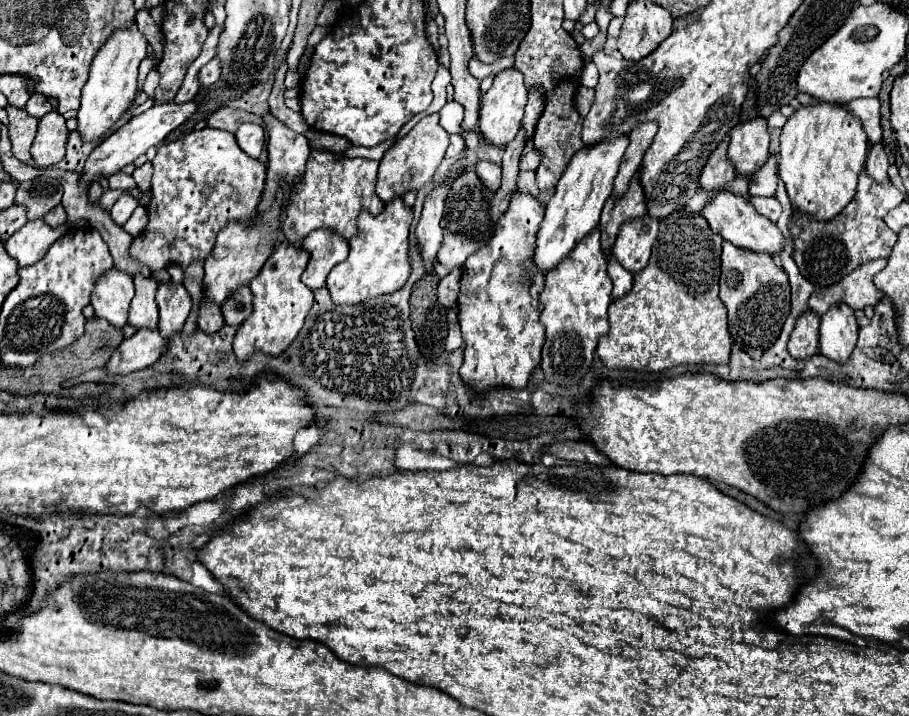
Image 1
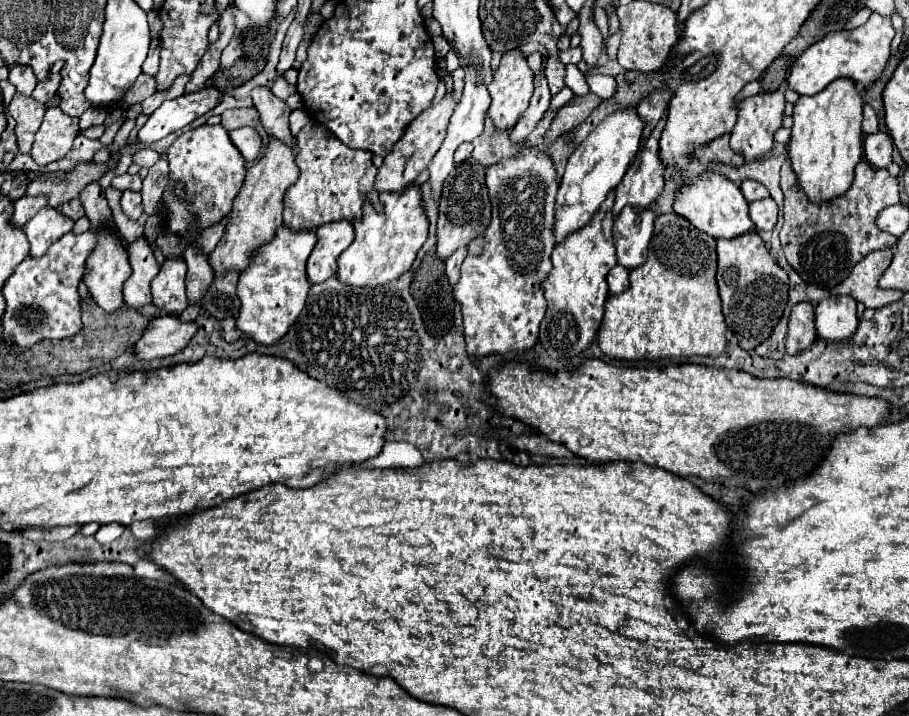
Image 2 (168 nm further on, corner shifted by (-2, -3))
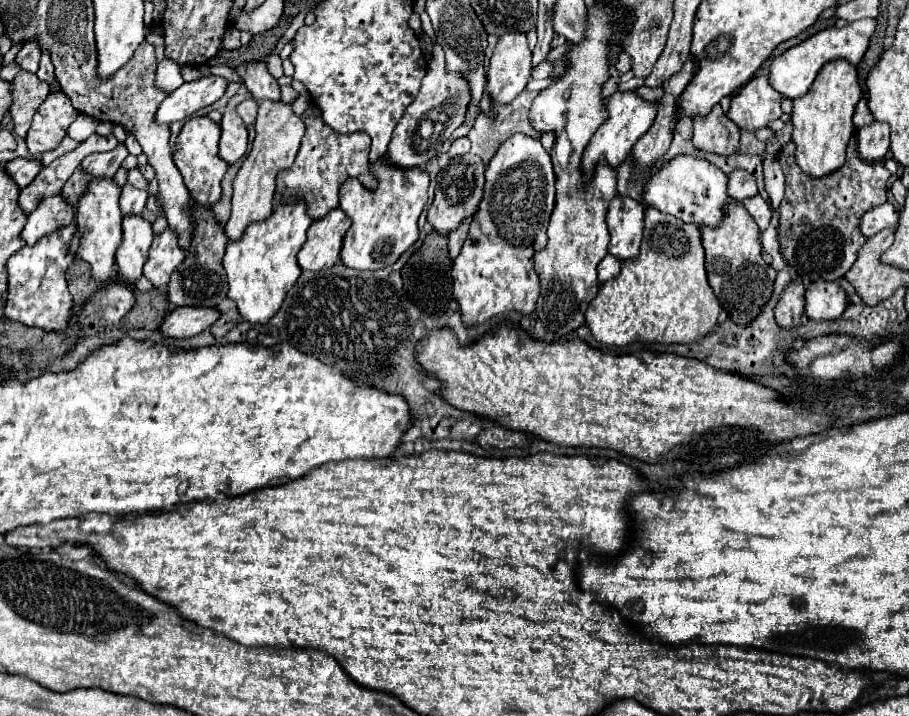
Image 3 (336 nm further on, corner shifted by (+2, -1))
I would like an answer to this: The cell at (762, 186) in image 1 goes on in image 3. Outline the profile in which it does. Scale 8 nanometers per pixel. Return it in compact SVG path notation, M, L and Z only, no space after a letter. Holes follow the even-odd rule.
M734 170L728 176L728 196L732 200L742 202L744 198L750 198L754 194L758 194L758 188L756 188L756 180L754 180L754 176L750 172Z

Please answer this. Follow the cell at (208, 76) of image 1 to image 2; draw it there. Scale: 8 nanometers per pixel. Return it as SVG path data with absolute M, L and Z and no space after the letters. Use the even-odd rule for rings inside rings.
M238 34L232 38L230 46L224 48L222 56L220 56L220 68L230 68L238 58L242 56L242 48L238 46Z

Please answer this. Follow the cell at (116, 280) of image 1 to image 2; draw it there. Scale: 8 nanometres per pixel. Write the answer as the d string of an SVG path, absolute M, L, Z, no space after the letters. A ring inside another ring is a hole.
M106 230L98 232L98 246L86 260L84 284L94 302L106 310L116 312L124 304L124 282L132 270L128 264L126 248Z

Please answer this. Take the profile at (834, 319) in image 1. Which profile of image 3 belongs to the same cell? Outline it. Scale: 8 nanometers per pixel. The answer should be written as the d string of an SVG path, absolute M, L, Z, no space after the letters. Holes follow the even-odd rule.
M816 280L806 290L806 316L812 320L840 318L848 304L846 292L836 282Z

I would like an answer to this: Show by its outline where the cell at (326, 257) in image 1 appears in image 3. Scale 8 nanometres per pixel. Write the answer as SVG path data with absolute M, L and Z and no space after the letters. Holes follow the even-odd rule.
M330 210L324 218L314 220L308 228L308 240L298 252L302 270L324 270L340 260L342 240L350 228L350 218L340 210Z

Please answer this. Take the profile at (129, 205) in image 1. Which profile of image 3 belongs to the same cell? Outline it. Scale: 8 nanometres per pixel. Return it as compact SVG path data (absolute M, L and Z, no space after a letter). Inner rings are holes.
M126 182L120 194L120 210L122 214L142 214L142 210L146 208L146 200L148 200L146 190L138 190L136 186Z

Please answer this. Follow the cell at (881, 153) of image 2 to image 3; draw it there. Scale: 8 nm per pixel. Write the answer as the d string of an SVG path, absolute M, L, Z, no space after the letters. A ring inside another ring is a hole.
M872 122L856 132L858 152L864 160L884 160L890 144L890 126L884 122Z

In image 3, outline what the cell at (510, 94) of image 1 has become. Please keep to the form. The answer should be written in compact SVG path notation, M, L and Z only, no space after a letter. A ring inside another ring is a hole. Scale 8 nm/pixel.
M510 32L498 38L488 68L488 90L494 102L512 102L530 80L532 52L524 32Z

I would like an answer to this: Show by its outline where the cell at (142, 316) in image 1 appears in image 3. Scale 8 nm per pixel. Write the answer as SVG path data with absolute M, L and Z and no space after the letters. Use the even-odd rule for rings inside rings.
M126 214L122 220L122 244L116 250L118 272L134 284L142 276L142 264L146 262L150 240L152 240L152 224L142 216Z

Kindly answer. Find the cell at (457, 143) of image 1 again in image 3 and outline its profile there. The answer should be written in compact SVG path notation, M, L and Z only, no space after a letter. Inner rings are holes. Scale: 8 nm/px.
M458 138L458 140L454 140L454 142L450 144L450 148L448 148L448 156L456 158L456 156L466 154L468 150L470 150L470 140L468 140L468 138Z

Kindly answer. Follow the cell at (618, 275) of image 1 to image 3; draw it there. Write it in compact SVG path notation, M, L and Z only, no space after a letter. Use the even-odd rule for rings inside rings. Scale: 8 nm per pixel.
M606 254L604 260L598 264L598 280L600 282L612 280L614 276L618 276L618 272L620 272L620 260L614 258L612 254Z

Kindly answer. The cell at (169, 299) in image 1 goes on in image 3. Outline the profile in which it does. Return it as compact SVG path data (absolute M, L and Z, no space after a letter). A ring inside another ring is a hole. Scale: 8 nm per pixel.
M166 228L160 234L154 234L148 260L144 264L144 276L156 286L164 288L170 280L170 272L184 260L184 250L178 244L178 234L172 228Z

